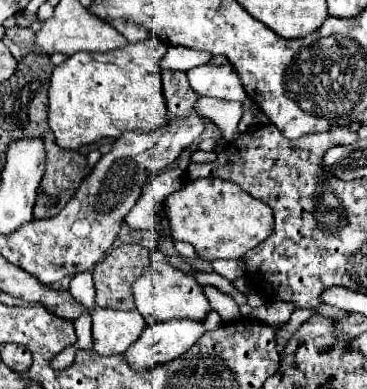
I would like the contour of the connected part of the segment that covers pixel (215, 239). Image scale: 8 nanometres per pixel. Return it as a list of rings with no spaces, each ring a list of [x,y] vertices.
[[[214,177],[190,181],[180,191],[168,195],[166,215],[172,225],[172,237],[194,245],[198,257],[204,261],[240,259],[274,231],[274,215],[266,203],[250,197],[232,181]]]

